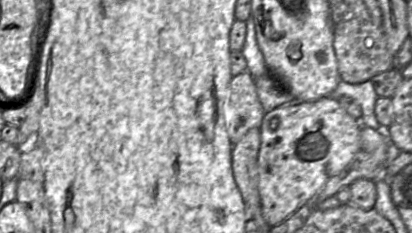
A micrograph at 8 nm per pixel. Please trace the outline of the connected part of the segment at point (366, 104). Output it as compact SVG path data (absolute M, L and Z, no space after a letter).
M341 80L330 97L338 99L341 96L349 96L355 99L361 106L361 126L374 128L376 130L381 127L375 115L375 104L378 96L371 80L357 84Z

